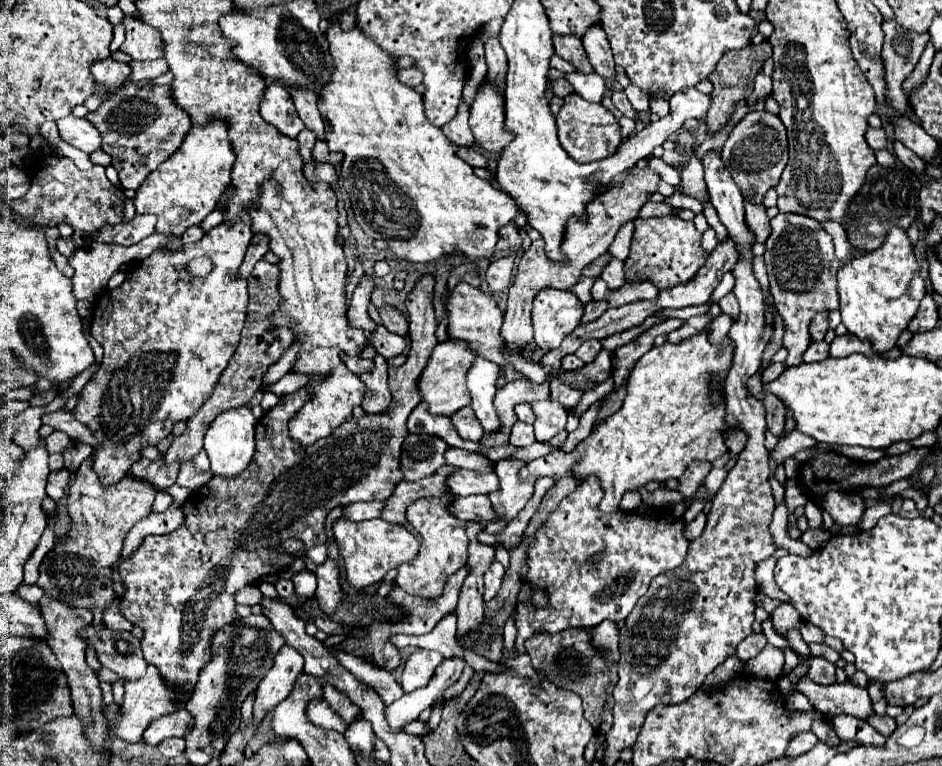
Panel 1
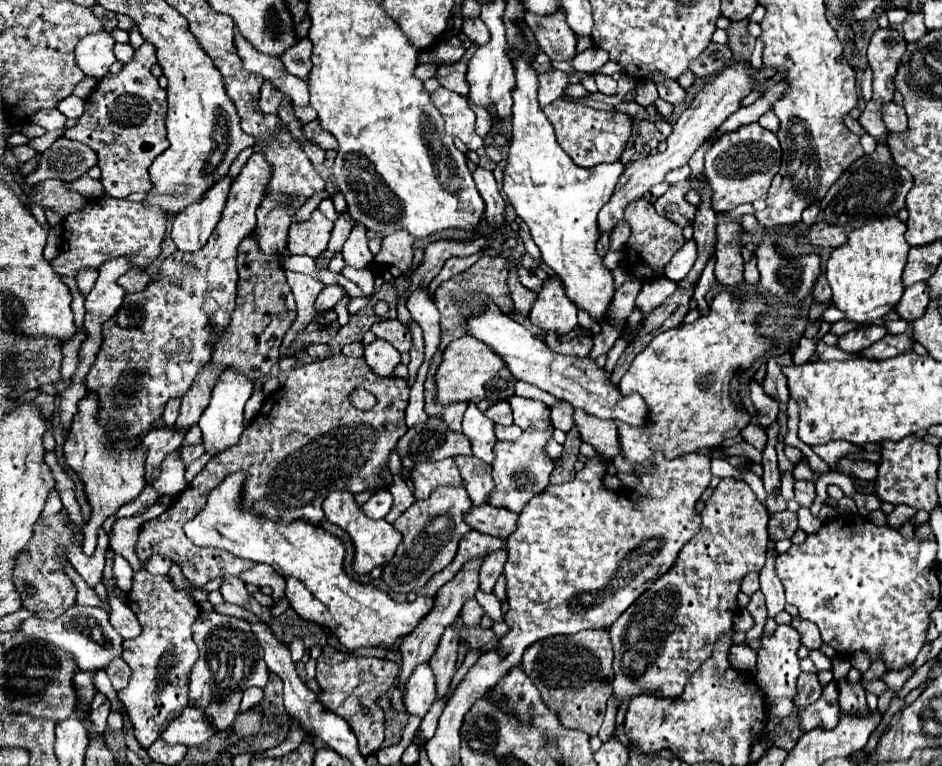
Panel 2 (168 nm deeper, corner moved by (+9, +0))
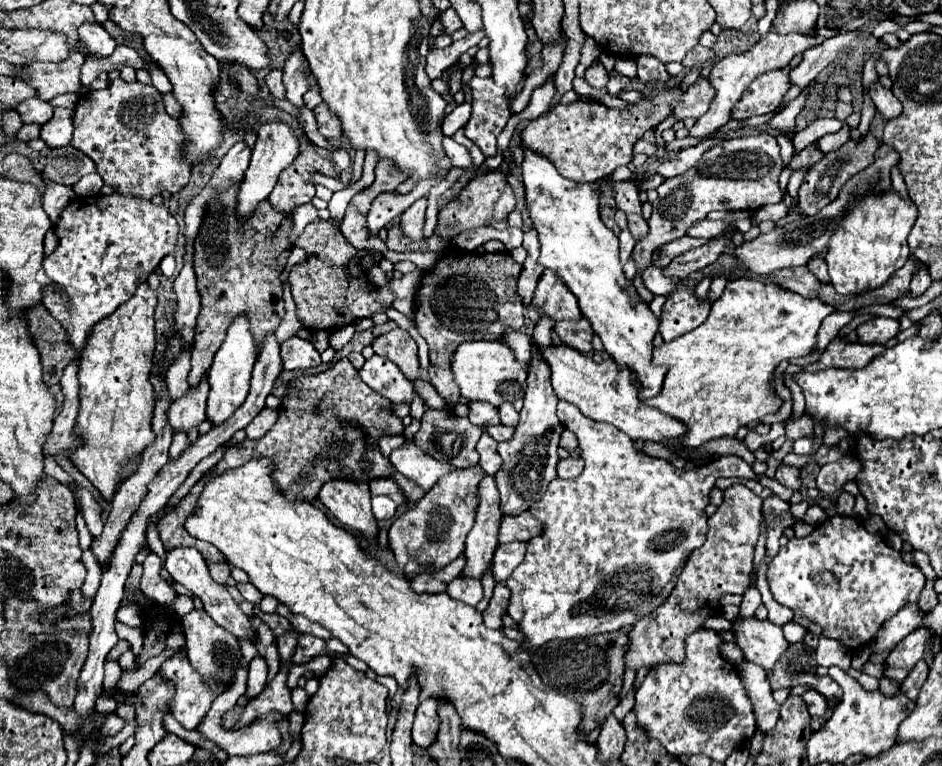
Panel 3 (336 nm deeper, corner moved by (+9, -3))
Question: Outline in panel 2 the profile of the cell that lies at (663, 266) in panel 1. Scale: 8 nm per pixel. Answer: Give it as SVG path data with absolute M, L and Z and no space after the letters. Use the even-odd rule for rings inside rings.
M646 199L632 201L624 209L624 219L630 223L630 229L632 229L624 251L628 261L628 271L634 273L636 277L642 277L642 281L652 281L654 277L662 277L666 263L684 245L682 229L678 229L678 225L674 225L672 221L666 221L666 217L658 215L652 203Z

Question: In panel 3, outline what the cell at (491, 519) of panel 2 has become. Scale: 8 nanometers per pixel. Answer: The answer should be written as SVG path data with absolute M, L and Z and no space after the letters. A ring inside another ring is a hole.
M522 512L518 516L504 516L500 522L500 532L498 532L498 542L506 544L506 542L526 542L532 536L540 534L542 524L530 514L530 512Z

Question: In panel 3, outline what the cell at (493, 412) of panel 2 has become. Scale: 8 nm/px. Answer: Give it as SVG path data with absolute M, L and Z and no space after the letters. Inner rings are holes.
M470 402L470 422L476 426L498 426L498 408L494 408L492 404L486 402Z

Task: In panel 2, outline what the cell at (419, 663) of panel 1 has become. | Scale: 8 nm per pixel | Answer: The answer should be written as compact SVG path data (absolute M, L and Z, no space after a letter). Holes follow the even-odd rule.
M418 665L414 673L410 675L406 683L406 697L404 705L410 715L424 717L430 709L430 705L436 699L436 689L434 689L434 675L430 673L430 665Z

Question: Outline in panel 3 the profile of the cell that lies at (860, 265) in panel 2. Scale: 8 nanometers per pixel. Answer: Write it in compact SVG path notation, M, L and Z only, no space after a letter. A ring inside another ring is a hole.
M894 190L884 196L870 196L852 208L842 226L834 232L826 252L828 274L838 294L862 294L882 286L910 258L906 238L918 212L912 200L902 200Z

